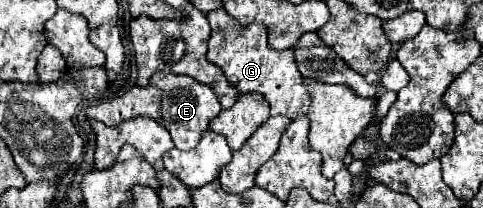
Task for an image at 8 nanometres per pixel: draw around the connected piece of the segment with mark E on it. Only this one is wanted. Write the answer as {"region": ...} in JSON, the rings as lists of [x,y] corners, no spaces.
{"region":[[[159,71],[151,77],[147,87],[133,87],[123,97],[89,107],[87,115],[89,119],[101,121],[109,127],[117,127],[119,123],[127,119],[135,119],[135,117],[151,117],[171,133],[175,147],[189,151],[199,145],[203,133],[209,129],[209,121],[217,117],[219,111],[221,111],[221,105],[209,85],[203,85],[189,75],[173,75],[173,73],[165,75]]]}

